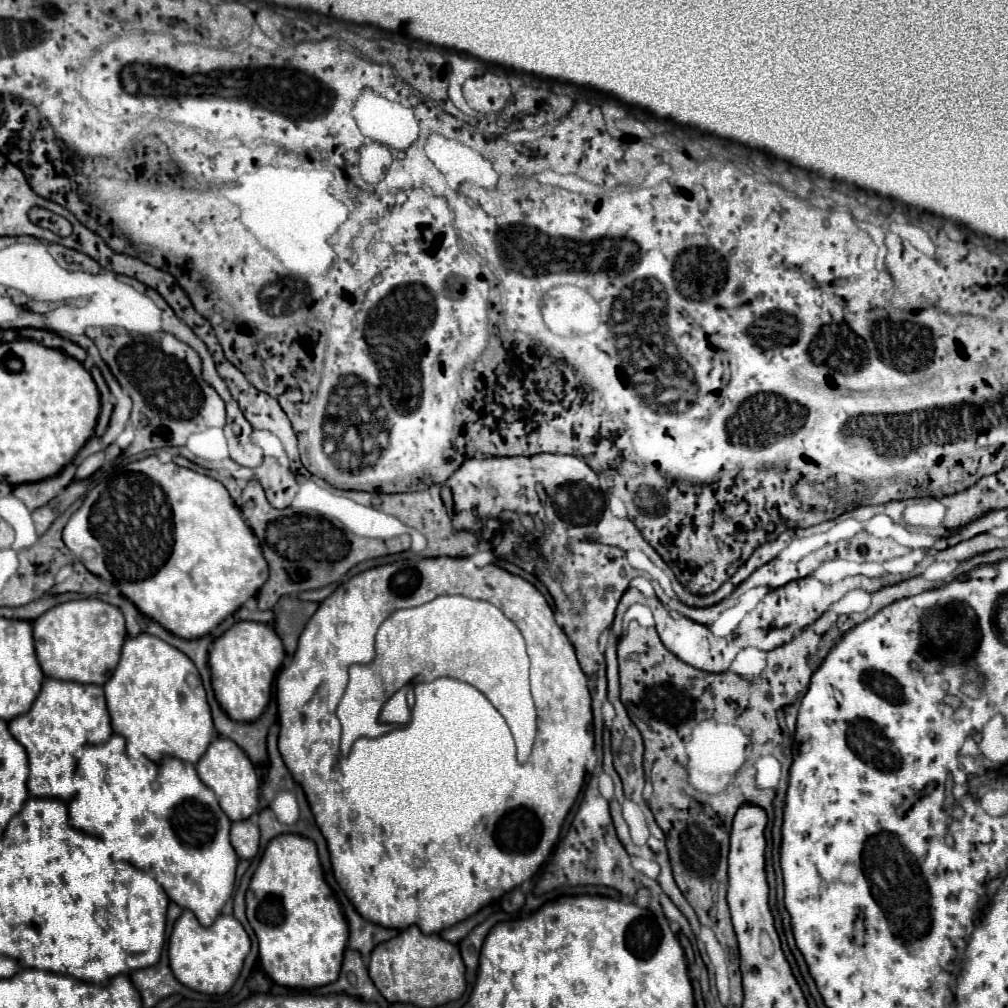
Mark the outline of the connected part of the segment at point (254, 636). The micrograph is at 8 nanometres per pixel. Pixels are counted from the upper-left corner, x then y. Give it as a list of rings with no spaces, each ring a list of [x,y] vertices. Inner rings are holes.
[[[238,621],[210,649],[212,687],[218,703],[234,721],[256,721],[272,697],[272,683],[284,659],[284,647],[276,631],[266,623]]]

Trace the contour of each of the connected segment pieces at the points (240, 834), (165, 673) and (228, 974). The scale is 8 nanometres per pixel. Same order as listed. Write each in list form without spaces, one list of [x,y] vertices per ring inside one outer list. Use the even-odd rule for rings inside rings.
[[[250,819],[236,821],[236,823],[232,823],[230,841],[240,859],[252,859],[260,851],[260,829]]]
[[[150,633],[126,639],[120,663],[104,685],[104,693],[114,731],[152,761],[172,755],[198,763],[214,739],[212,711],[202,679],[198,685],[196,667],[176,647]]]
[[[184,911],[180,919],[176,921],[172,935],[170,935],[170,945],[168,945],[168,957],[170,957],[170,967],[174,977],[200,993],[208,995],[222,995],[232,989],[236,983],[244,959],[250,953],[250,937],[244,931],[242,923],[234,915],[220,915],[212,927],[202,927],[196,921],[196,915],[192,911]]]

